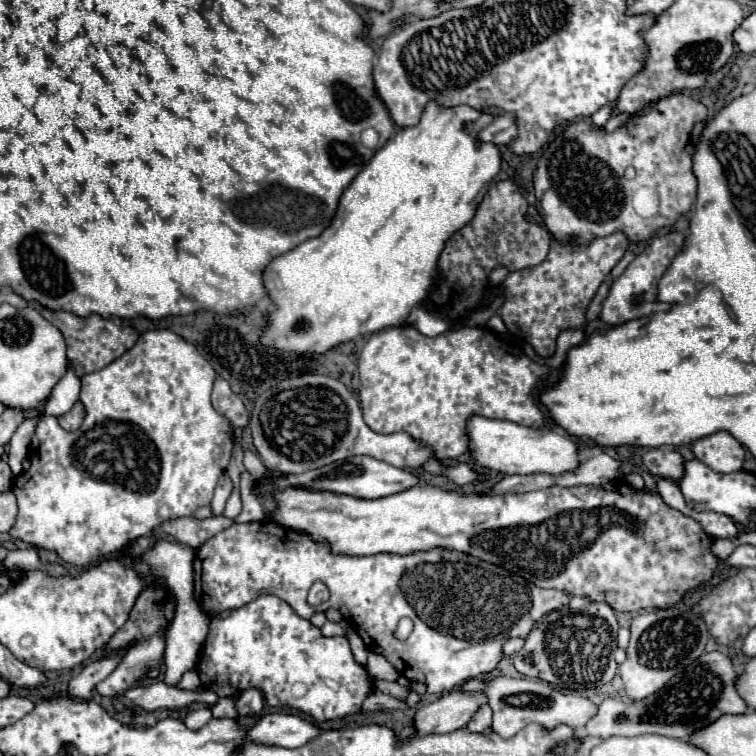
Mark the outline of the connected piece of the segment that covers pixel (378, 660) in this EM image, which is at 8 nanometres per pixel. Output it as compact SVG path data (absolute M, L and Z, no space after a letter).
M370 653L368 663L366 663L366 669L368 669L368 673L370 673L370 677L372 677L374 681L378 681L378 679L396 681L396 679L400 677L398 671L396 671L382 655L378 655L378 653Z

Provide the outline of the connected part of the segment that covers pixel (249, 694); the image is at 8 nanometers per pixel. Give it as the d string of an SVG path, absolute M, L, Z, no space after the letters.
M250 689L250 691L244 691L240 697L238 697L238 701L236 701L236 709L238 709L238 713L242 715L242 717L246 717L246 715L256 715L256 713L260 713L262 711L262 707L264 707L264 699L262 699L262 691L258 691L258 689Z

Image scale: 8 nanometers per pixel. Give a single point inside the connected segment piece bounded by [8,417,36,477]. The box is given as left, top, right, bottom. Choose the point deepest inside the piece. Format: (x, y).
(19, 443)

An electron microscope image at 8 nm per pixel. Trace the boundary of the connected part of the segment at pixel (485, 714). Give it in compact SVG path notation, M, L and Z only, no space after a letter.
M484 705L468 723L468 731L472 733L484 733L486 729L490 729L490 723L492 723L492 711L488 705Z

